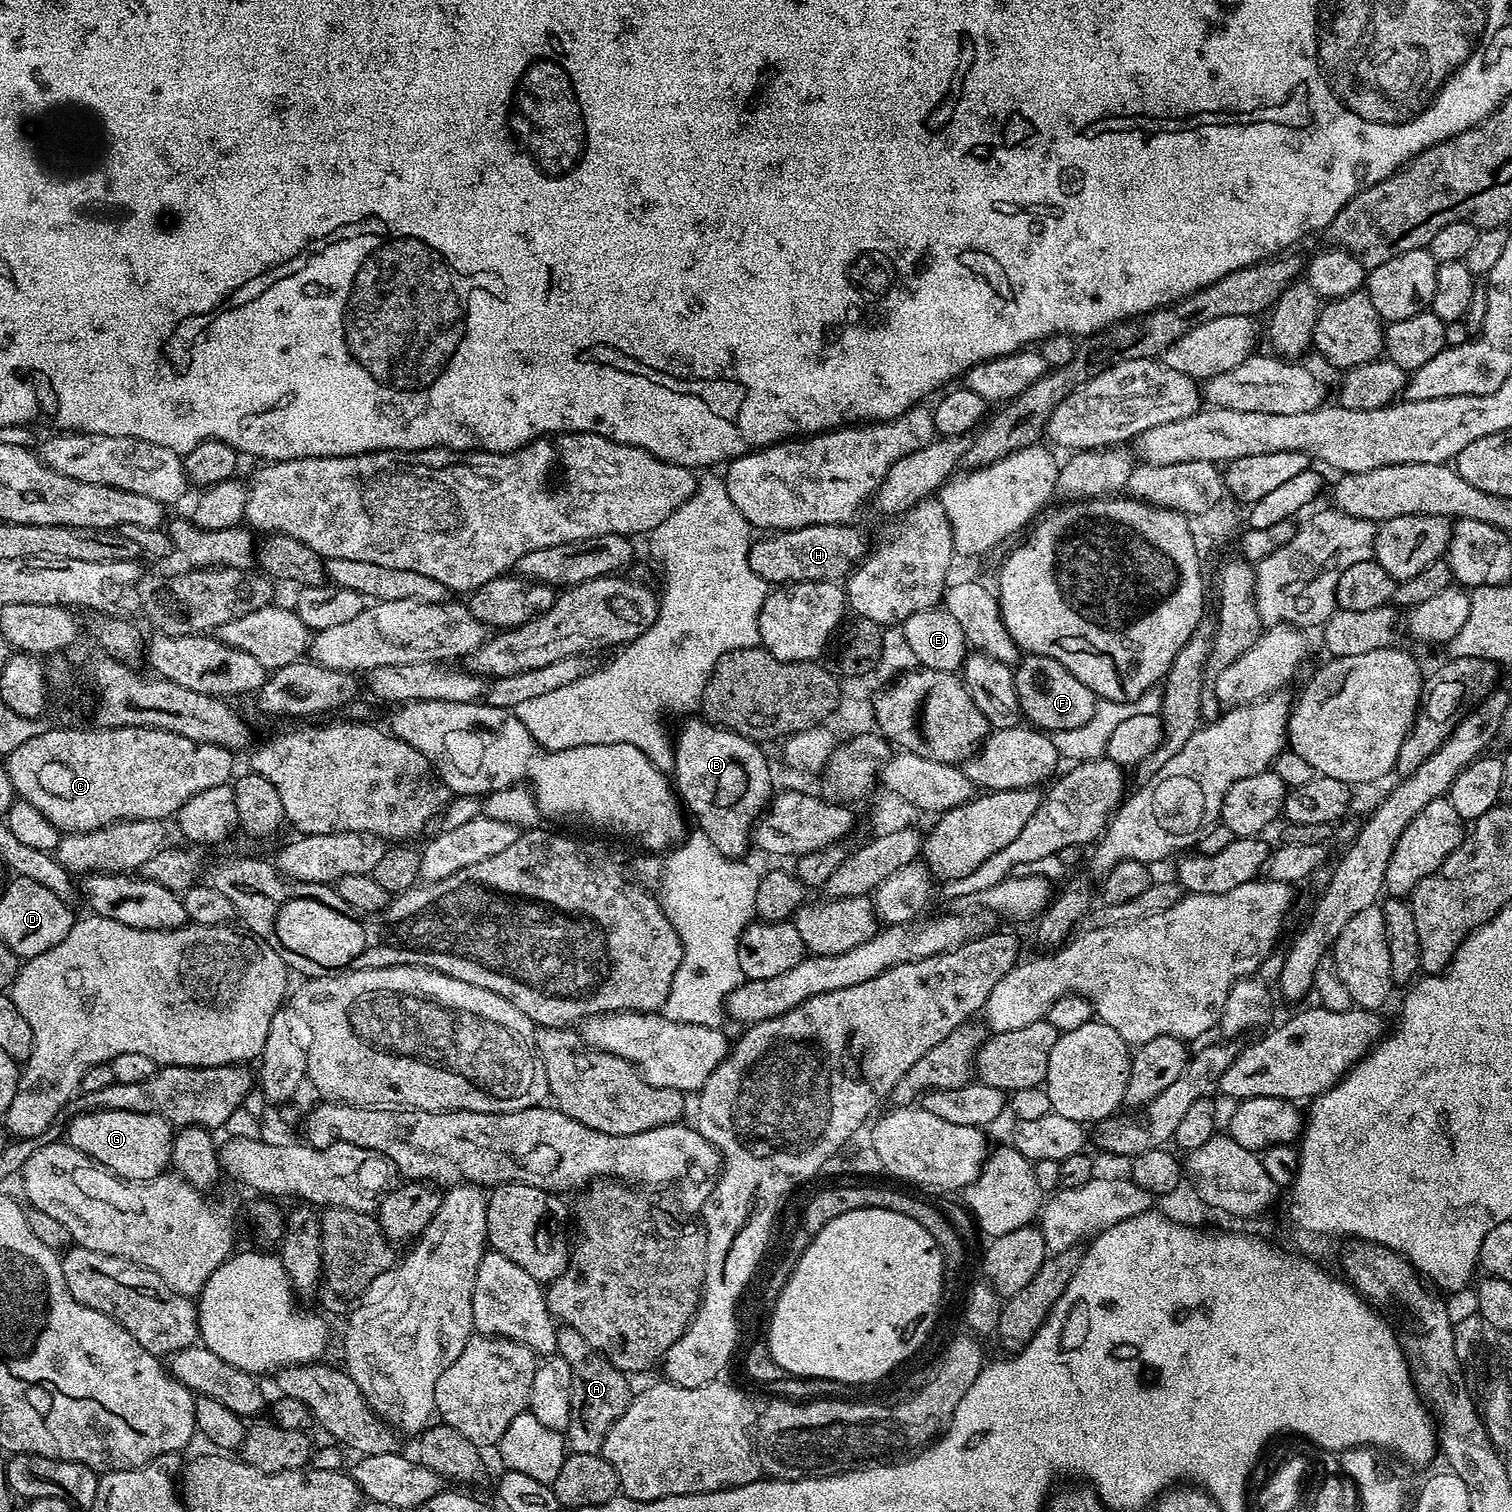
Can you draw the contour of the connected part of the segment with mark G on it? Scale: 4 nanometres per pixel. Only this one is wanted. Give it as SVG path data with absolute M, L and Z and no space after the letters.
M128 1110L84 1112L66 1125L67 1143L95 1160L100 1167L129 1182L155 1180L157 1176L165 1175L172 1159L173 1139L174 1128L163 1118Z

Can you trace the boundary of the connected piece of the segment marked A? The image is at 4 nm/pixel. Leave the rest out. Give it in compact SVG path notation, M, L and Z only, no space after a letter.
M561 1327L556 1338L556 1352L572 1368L572 1419L575 1426L569 1427L566 1433L567 1447L578 1454L600 1452L604 1447L604 1436L610 1430L610 1426L614 1426L614 1422L630 1406L634 1388L628 1385L629 1377L615 1368L601 1352L595 1352L590 1342L586 1342L586 1338L578 1334L578 1330Z

